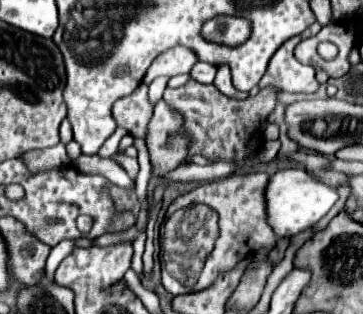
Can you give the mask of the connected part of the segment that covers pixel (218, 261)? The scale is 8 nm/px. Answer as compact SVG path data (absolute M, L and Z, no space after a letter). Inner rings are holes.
M262 172L250 173L244 177L230 177L218 183L206 183L202 187L196 187L194 191L180 195L166 211L165 220L179 209L186 208L192 203L206 203L208 207L212 207L218 215L220 215L220 237L216 241L214 251L208 255L206 265L200 273L198 285L194 285L192 291L204 291L208 289L218 275L228 273L230 269L234 269L240 261L244 261L246 257L250 257L252 253L266 249L270 251L276 245L276 233L272 231L272 227L268 225L268 217L266 217L266 185L268 185L269 176Z

